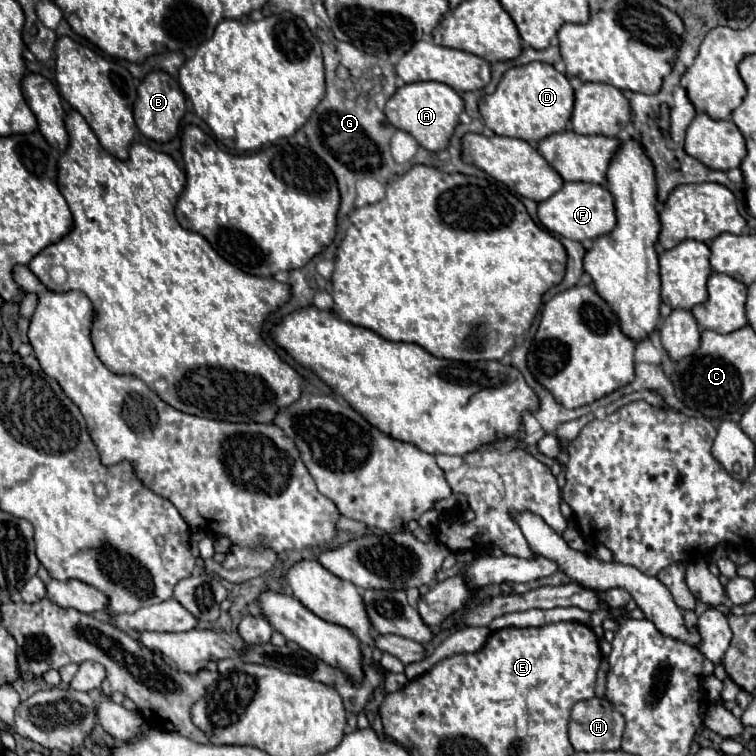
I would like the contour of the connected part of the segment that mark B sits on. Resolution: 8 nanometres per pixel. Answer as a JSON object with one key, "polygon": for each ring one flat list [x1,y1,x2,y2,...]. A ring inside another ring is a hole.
{"polygon":[[150,72,138,88,138,100,134,104,134,118,138,130,154,142,170,142,180,128,186,114,186,96,182,94,178,82,166,72]]}

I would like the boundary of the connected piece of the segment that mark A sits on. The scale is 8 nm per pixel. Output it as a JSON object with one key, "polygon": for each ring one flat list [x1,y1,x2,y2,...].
{"polygon":[[414,82,404,84,396,90,396,94,386,104,386,118,392,126,398,130,404,130,416,138,416,142,430,150,446,150,450,144,450,136,454,134,454,128,460,122,460,112,464,110,464,102,460,94,442,82]]}

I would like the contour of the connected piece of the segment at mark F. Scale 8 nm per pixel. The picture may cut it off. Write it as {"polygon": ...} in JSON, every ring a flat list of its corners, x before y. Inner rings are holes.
{"polygon":[[566,182,560,192,556,192,552,198,538,204,538,218,540,222,550,230,570,240,594,240,598,236,604,236,614,230,616,226,616,210,614,210,614,198,608,192,606,186,600,184,588,184,588,182]]}

